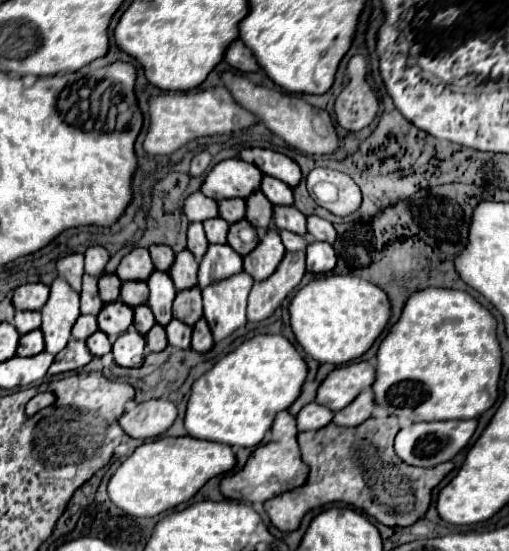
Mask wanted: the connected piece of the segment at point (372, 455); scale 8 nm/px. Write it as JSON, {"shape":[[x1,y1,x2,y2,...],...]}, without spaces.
{"shape":[[371,417,357,427,329,423,319,431,299,433,301,457,309,465,309,481,265,501,265,511,279,531,295,531,303,515,325,503,347,503,389,527,407,527,421,519,431,503,431,489,453,469,453,463,439,467,411,467,393,449,399,431,397,417]]}

